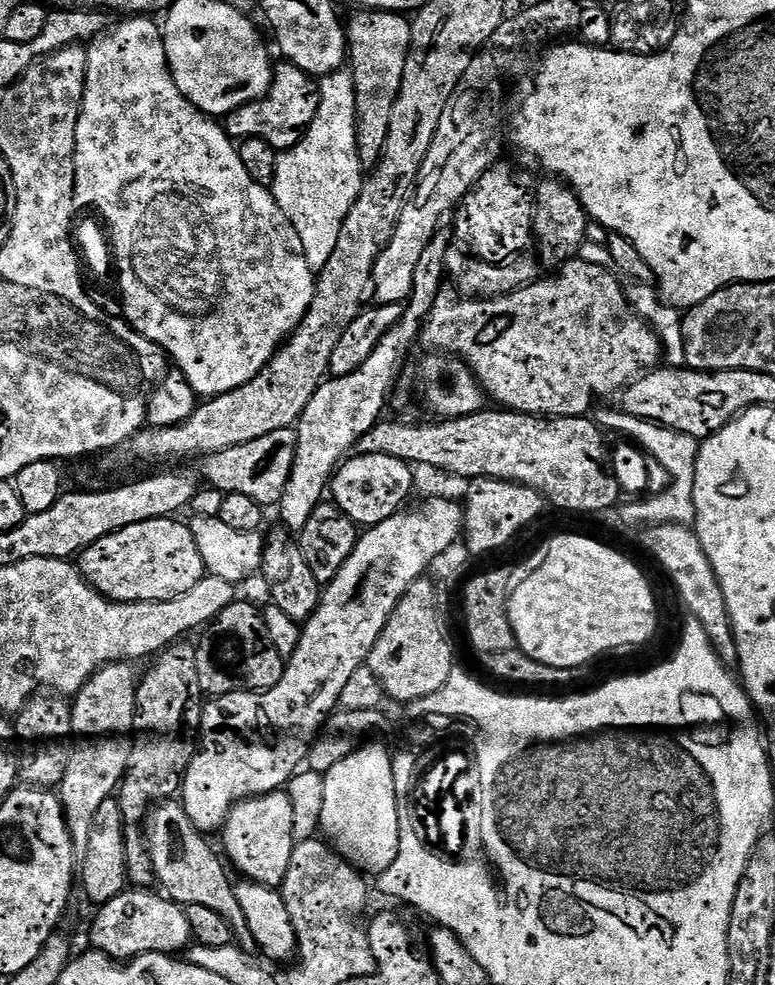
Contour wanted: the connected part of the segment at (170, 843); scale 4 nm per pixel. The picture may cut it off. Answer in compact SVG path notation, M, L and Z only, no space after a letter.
M161 802L155 805L148 813L146 839L156 884L162 889L163 895L181 906L210 906L210 910L220 914L232 927L235 943L245 950L251 949L252 935L246 926L246 914L242 914L242 906L238 906L234 880L228 877L229 869L221 853L217 849L216 853L208 845L209 837L190 822L183 803Z

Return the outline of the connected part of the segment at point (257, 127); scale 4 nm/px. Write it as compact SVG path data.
M280 62L275 65L272 85L267 94L261 100L250 102L223 117L222 123L225 132L232 137L233 141L262 138L262 142L266 142L270 147L283 150L292 148L304 137L310 122L314 122L314 114L318 114L319 105L320 94L317 81L298 66Z

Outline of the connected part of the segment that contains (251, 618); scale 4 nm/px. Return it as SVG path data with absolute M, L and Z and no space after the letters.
M243 602L226 606L226 610L207 625L204 634L195 650L198 682L205 697L215 698L231 692L263 692L278 686L286 660L274 650L264 613L259 607L256 609L254 605Z

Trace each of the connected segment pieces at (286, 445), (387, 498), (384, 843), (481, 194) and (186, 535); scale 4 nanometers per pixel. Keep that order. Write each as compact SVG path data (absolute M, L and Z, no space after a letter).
M295 427L274 430L274 434L266 434L266 438L254 438L254 442L242 442L242 446L230 446L230 450L203 457L201 464L204 465L201 466L199 475L204 475L208 479L205 481L219 492L246 494L246 498L254 498L254 502L261 506L276 506L286 490L295 453Z
M352 454L347 457L333 472L330 481L330 500L341 508L357 526L371 526L378 522L386 522L394 513L401 511L412 492L413 465L398 458L390 458L386 454Z
M372 742L361 743L355 752L338 762L338 766L330 766L330 770L323 773L319 831L353 868L364 874L379 874L390 870L394 858L398 858L398 781L392 769L393 753L388 753L380 744L368 743Z
M497 162L486 170L474 188L465 194L454 213L454 236L469 248L471 255L487 264L507 264L533 239L532 223L536 213L534 192L524 185L524 180L505 162Z
M169 518L138 522L138 526L126 526L126 530L98 538L78 557L85 582L117 604L169 600L194 590L194 585L206 574L202 554L198 554L191 527L178 521Z

